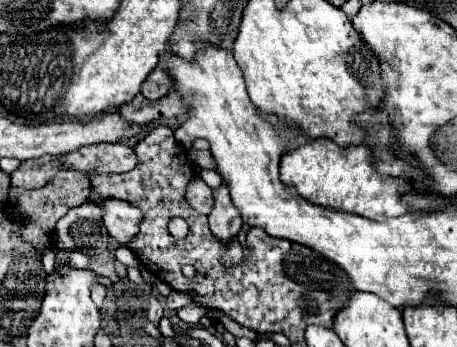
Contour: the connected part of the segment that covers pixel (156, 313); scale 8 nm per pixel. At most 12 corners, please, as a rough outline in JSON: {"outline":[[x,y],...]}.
{"outline":[[155,296],[149,298],[149,322],[159,326],[163,308]]}

